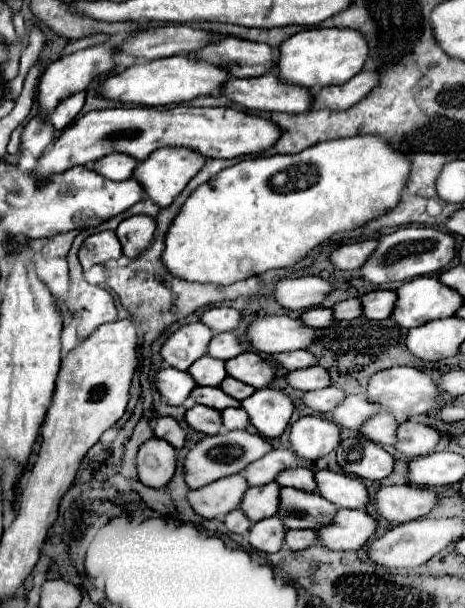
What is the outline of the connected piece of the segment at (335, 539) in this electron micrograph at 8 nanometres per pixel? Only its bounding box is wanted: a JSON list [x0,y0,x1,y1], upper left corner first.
[317,510,377,550]

